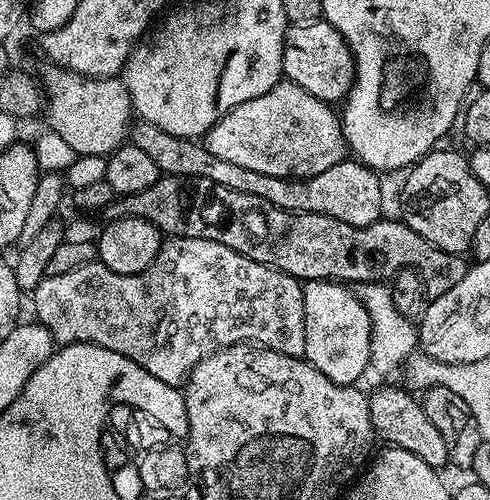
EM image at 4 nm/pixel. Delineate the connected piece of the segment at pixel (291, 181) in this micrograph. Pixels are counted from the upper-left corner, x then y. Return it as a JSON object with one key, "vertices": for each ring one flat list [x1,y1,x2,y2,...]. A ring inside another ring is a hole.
{"vertices":[[141,120,132,126,132,142,149,156,160,168,163,175,187,180,207,178,216,186,232,188,236,192,244,192,248,196,260,196,260,200,268,200,281,210,293,210,295,214,319,214,332,216,344,224,367,226,379,221,382,214,382,182,377,173,369,166,357,160,344,160,340,164,332,164,320,176,311,178,277,178,264,176,264,172,252,172,248,168,239,168,236,164,228,164,228,160,220,160,206,150,193,138,172,136,156,124,148,124]]}

